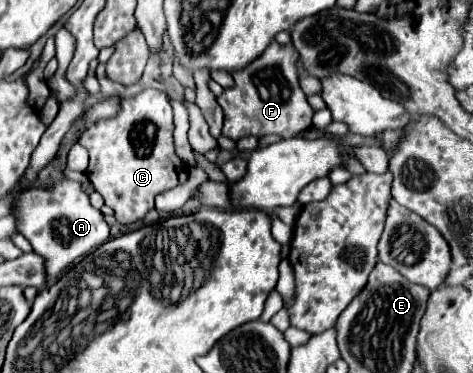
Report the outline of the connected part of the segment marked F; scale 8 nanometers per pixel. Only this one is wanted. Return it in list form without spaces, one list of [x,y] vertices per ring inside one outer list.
[[[272,40],[262,56],[250,62],[250,66],[236,70],[232,74],[234,86],[226,88],[218,96],[218,104],[224,110],[222,134],[232,140],[238,140],[242,136],[266,136],[266,134],[290,138],[306,128],[312,128],[314,110],[298,84],[296,62],[298,52],[294,50],[292,44],[278,44],[276,40]]]

